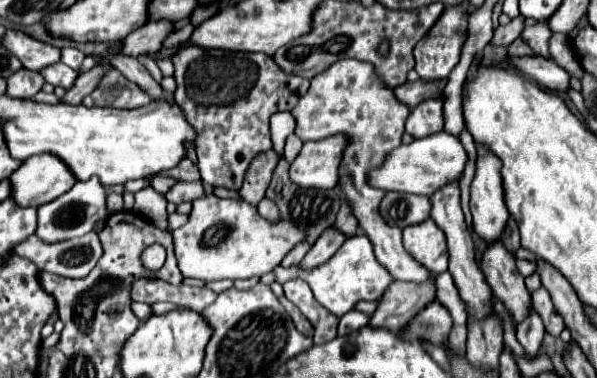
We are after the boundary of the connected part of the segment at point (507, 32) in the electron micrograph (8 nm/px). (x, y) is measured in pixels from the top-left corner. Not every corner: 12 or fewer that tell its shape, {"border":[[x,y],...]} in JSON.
{"border":[[523,16],[513,18],[507,26],[495,30],[491,42],[509,44],[525,26]]}

